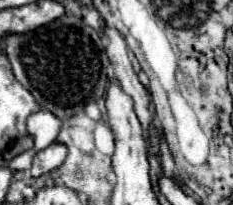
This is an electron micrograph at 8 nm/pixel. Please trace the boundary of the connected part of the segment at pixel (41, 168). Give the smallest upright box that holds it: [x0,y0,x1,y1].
[31,143,67,177]

